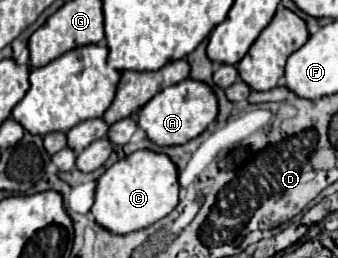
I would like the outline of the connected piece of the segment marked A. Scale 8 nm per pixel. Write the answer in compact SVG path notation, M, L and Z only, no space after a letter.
M183 80L155 94L137 116L137 126L157 146L177 146L199 136L217 118L217 98L211 88L197 80Z

